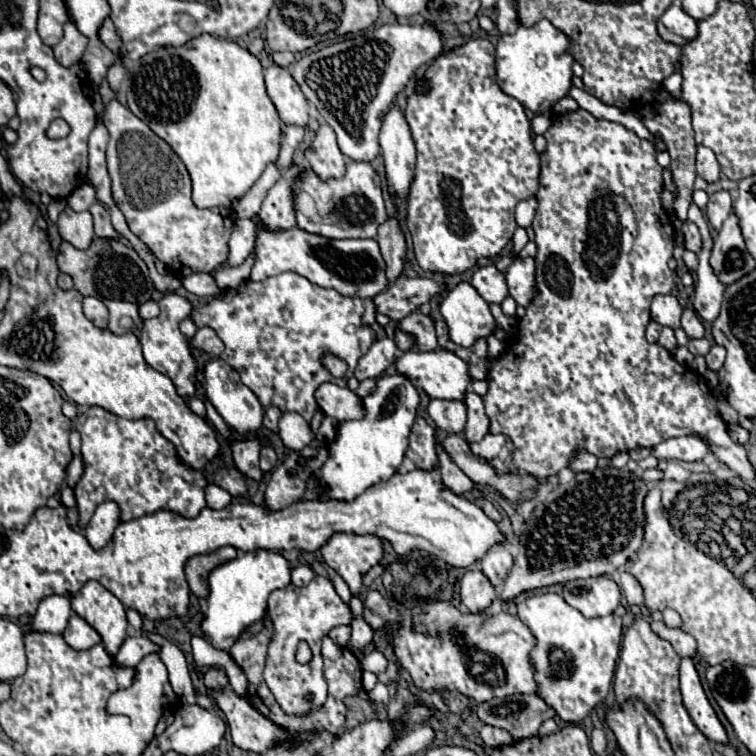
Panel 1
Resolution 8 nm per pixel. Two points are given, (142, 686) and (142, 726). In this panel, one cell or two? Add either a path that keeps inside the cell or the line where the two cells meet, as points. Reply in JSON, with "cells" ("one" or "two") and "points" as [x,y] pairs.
{"cells":"one","points":[[146,729]]}

